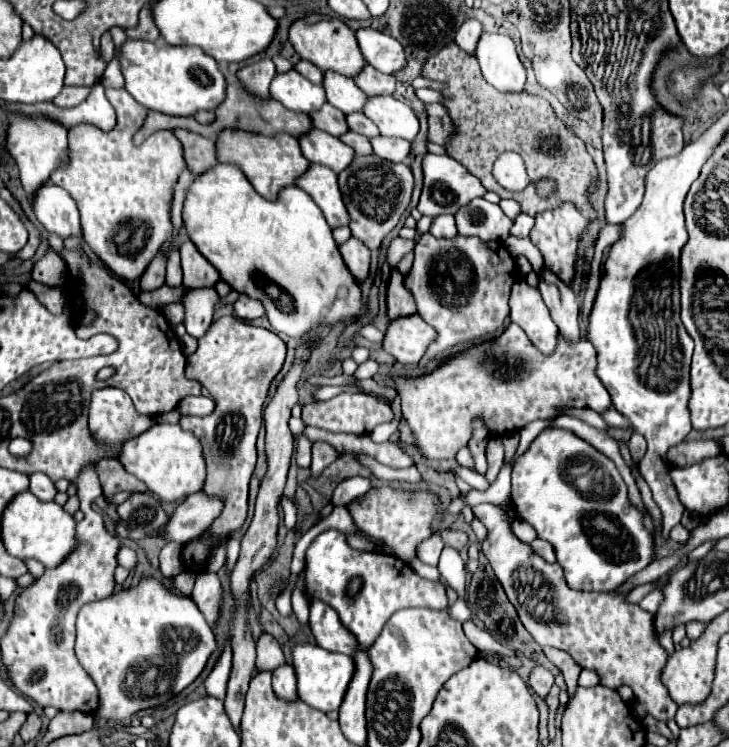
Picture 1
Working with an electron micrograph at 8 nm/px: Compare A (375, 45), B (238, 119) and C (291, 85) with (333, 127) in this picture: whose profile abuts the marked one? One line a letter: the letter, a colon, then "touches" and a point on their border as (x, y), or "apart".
A: apart
B: touches (311, 120)
C: touches (317, 109)

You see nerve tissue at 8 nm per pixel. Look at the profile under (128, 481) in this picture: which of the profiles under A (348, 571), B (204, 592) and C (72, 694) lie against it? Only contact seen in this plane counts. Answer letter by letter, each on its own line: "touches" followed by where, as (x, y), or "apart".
A: apart
B: apart
C: touches (99, 481)

